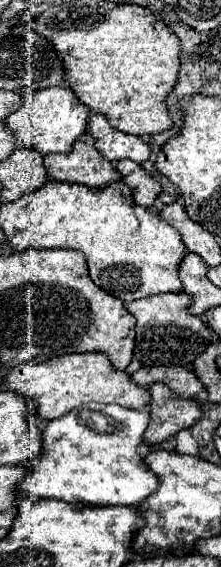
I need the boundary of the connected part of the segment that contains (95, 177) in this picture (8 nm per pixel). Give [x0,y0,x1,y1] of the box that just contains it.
[45,136,121,188]

